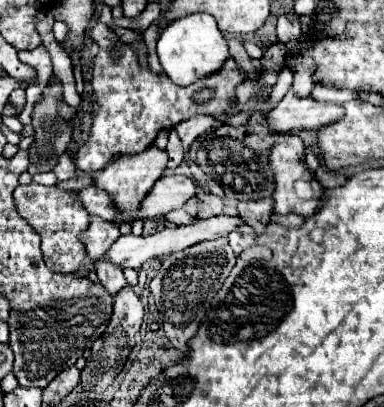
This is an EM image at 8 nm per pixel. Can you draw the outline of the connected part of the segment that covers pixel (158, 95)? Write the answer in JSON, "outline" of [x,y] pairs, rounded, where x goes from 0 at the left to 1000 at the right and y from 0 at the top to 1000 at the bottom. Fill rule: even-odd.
{"outline":[[[307,103],[302,128],[307,143],[297,143],[281,123],[260,123],[245,143],[240,216],[260,260],[240,290],[234,339],[193,378],[198,413],[234,432],[245,432],[240,423],[266,418],[302,378],[354,383],[375,373],[406,344],[417,319],[453,314],[474,295],[516,280],[589,280],[615,251],[615,211],[641,197],[641,182],[620,167],[604,138],[594,138],[568,177],[510,197],[505,206],[464,211],[432,182],[411,182],[391,162],[365,162],[344,108]],[[531,211],[563,221],[557,241],[536,256],[505,256],[500,231]]]}

